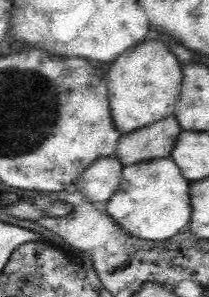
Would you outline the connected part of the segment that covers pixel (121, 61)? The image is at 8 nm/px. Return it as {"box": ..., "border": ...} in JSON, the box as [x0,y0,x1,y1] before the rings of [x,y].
{"box":[108,40,182,135],"border":[[[148,40],[124,52],[120,58],[116,58],[116,62],[112,62],[108,76],[112,120],[121,135],[169,117],[174,112],[182,86],[182,68],[176,56],[162,42]]]}

